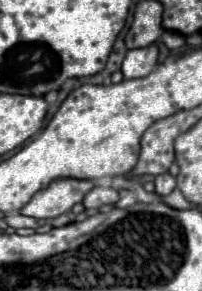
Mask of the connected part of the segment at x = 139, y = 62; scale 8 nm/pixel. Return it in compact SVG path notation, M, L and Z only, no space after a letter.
M146 46L146 48L138 48L138 50L130 50L122 62L122 74L124 80L132 80L132 78L142 78L148 76L158 60L158 48Z

